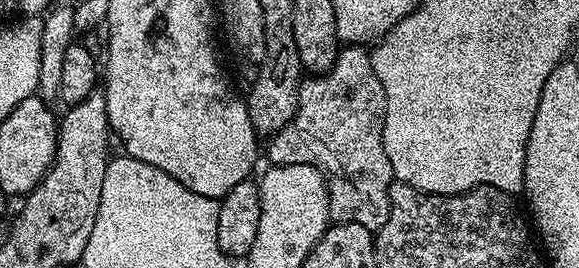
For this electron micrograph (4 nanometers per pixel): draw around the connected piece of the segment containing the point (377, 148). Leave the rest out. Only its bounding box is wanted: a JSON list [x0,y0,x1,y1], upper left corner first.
[268,46,395,230]

